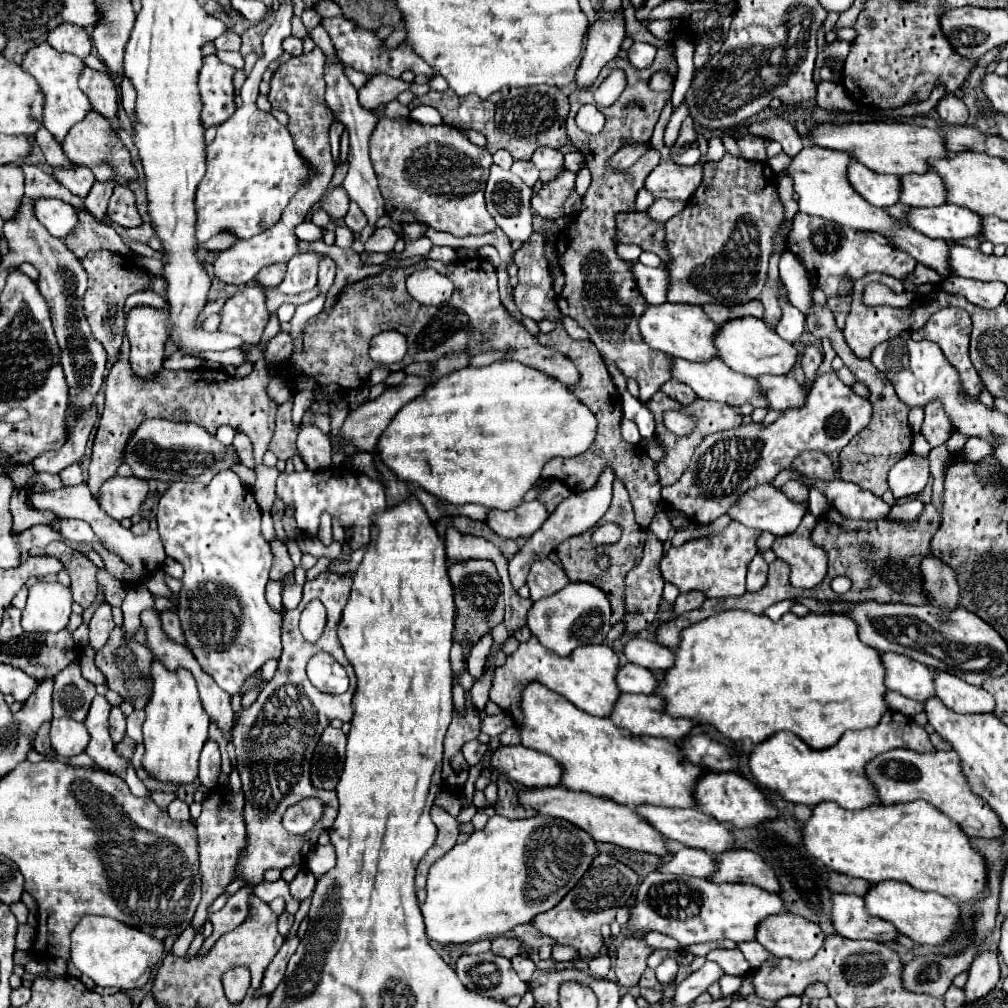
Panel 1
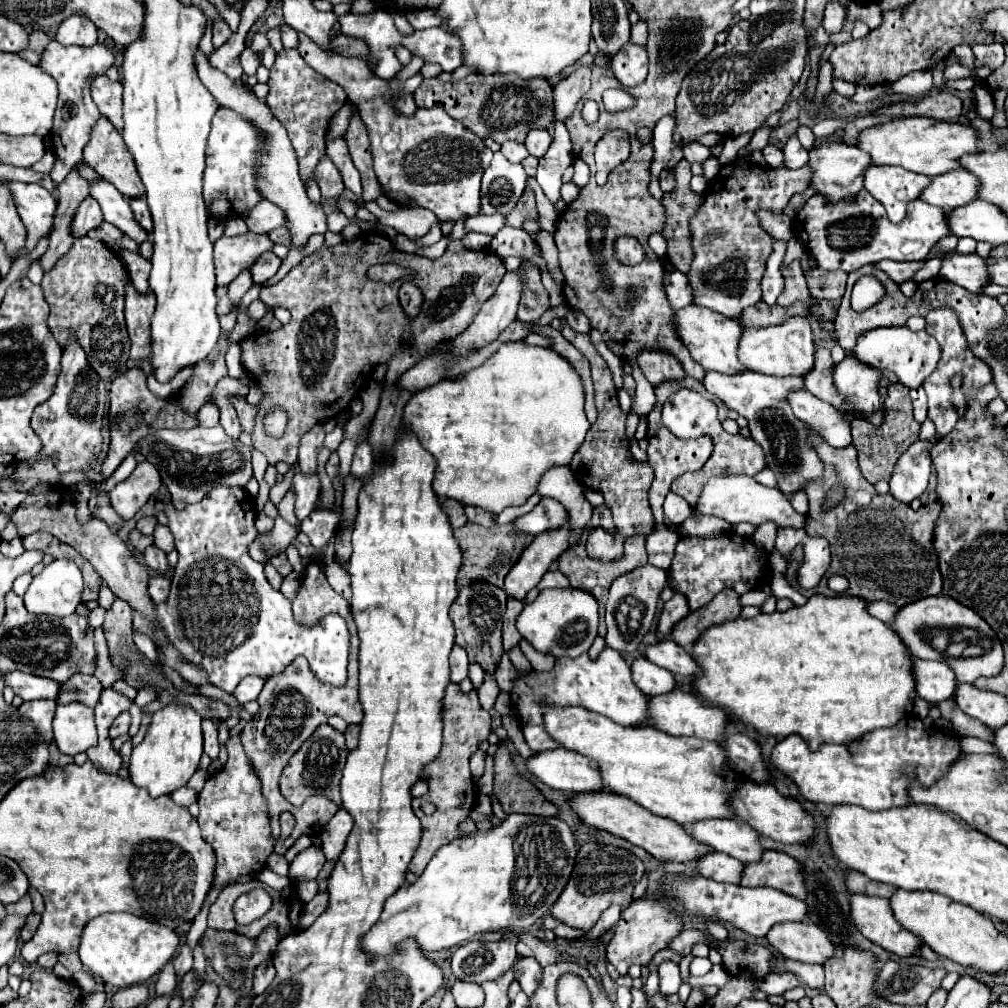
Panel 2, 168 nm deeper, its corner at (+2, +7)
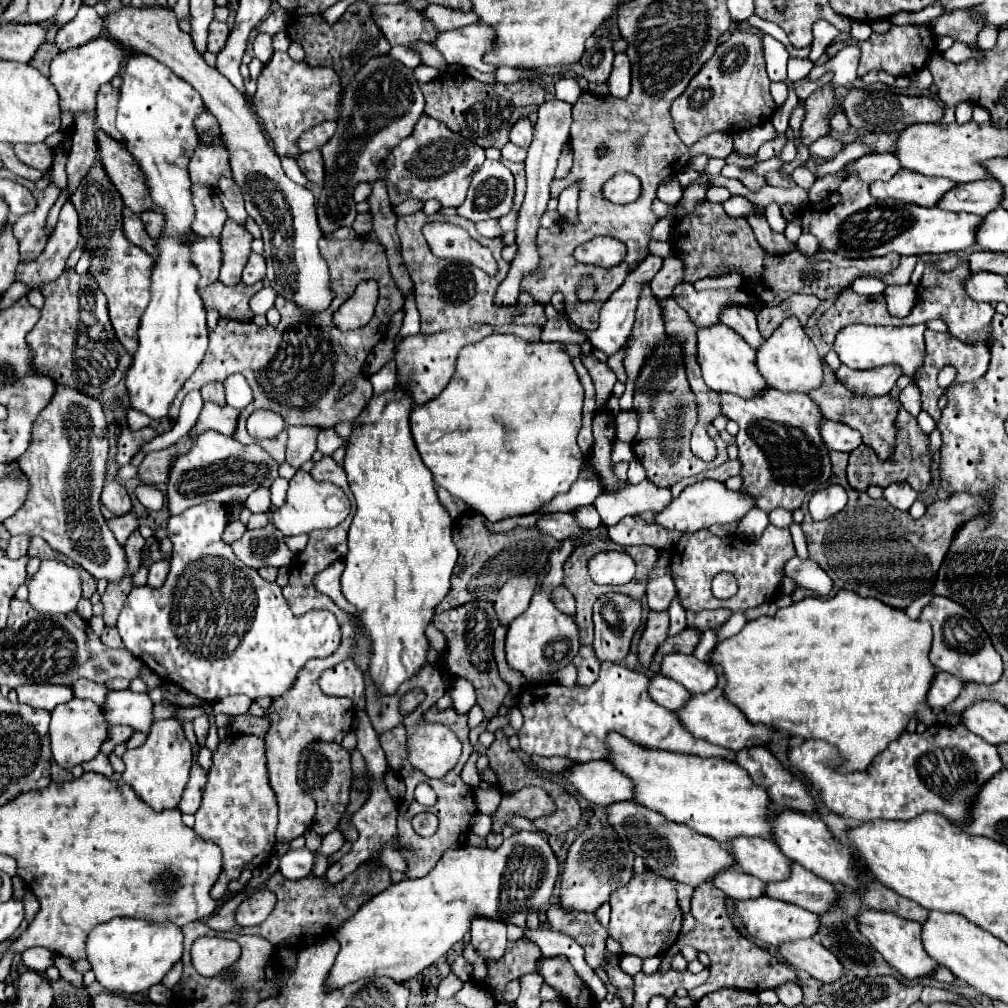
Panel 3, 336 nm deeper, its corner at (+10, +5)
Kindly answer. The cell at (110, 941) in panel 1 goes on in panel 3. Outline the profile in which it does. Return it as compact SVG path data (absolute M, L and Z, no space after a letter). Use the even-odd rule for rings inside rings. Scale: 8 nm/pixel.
M111 919L91 929L85 941L87 961L97 981L113 993L139 993L159 983L183 955L183 935L173 923L157 925L143 919Z

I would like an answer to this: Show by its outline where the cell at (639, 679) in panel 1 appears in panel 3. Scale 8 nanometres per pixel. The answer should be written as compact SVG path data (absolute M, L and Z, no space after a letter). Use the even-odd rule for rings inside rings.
M655 673L649 677L649 689L647 691L655 703L659 703L661 707L671 709L671 711L677 711L687 701L687 697L691 695L683 685L679 685L677 681L673 681L661 673Z

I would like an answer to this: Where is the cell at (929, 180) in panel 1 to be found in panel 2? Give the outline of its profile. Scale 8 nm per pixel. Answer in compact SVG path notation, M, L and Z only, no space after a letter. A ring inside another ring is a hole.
M957 169L933 177L931 185L921 193L921 199L929 205L955 209L975 201L977 191L979 191L979 179L965 169Z

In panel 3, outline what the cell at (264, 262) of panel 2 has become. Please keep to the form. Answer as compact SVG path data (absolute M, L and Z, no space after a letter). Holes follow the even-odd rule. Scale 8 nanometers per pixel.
M251 253L249 261L247 261L245 269L243 269L243 283L253 285L257 281L263 281L265 279L265 269L267 269L265 257L257 255L257 253Z

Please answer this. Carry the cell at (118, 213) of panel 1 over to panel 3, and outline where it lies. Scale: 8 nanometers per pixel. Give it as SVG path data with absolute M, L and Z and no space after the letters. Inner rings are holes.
M145 211L139 215L139 219L145 225L145 231L149 233L149 237L157 237L157 233L161 233L161 215L157 211Z

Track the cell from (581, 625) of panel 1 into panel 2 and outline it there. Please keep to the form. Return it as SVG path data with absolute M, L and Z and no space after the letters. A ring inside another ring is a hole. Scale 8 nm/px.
M547 589L537 595L533 603L527 603L517 617L517 631L539 653L551 653L553 657L579 657L589 651L597 637L597 601L579 589Z

